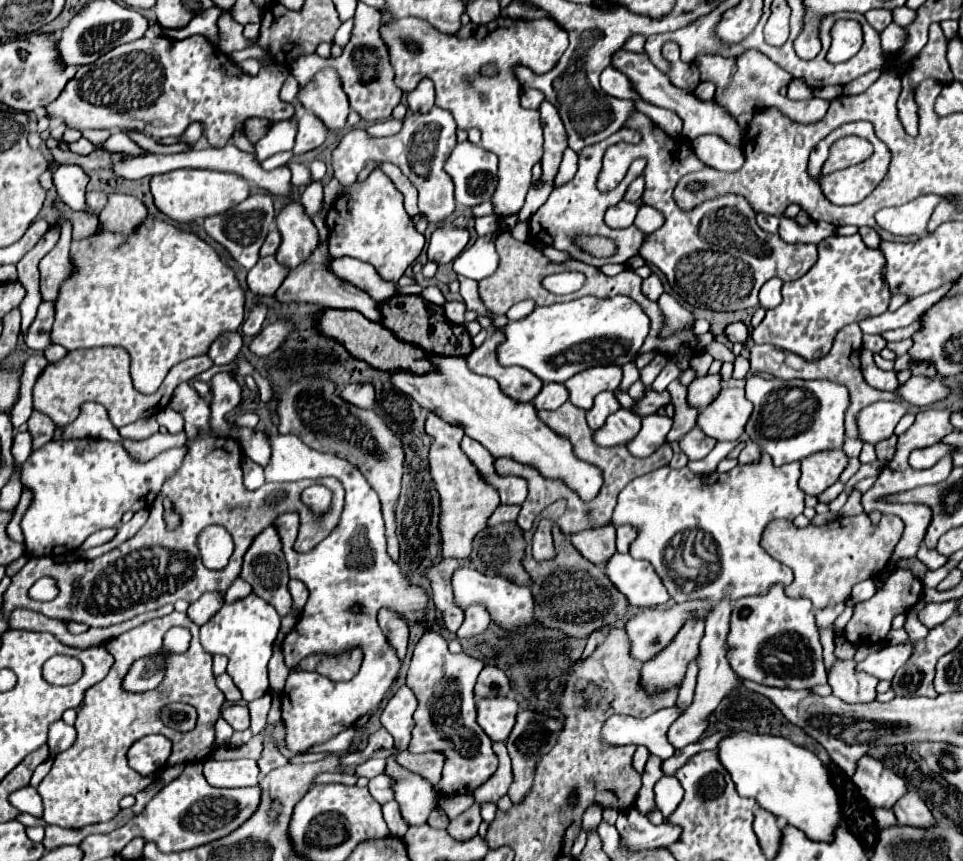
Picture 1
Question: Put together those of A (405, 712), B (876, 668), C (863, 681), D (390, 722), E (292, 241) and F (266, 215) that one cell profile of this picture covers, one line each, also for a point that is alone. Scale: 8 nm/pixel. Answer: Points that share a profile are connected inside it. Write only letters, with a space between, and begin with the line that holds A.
A D
B
C
E
F

